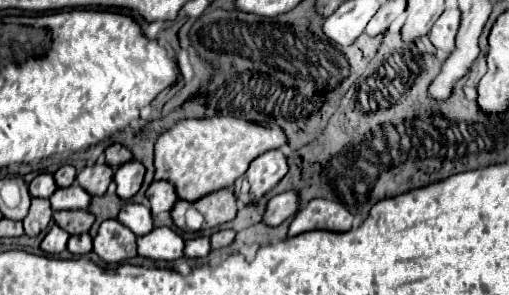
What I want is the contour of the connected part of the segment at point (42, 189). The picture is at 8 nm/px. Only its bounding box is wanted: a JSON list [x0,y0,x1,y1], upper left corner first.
[30,173,56,199]

